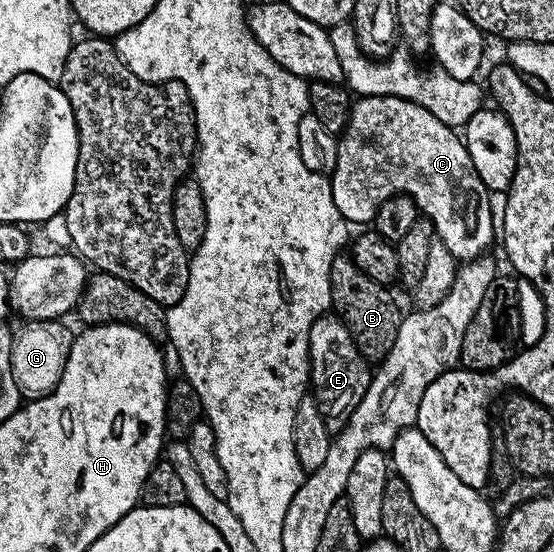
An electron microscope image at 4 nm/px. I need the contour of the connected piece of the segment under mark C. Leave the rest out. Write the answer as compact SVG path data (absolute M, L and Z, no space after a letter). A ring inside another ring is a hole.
M372 95L359 97L351 105L350 121L338 143L338 159L333 174L329 175L332 188L332 200L340 208L347 223L373 223L376 212L384 200L397 194L407 194L419 211L430 219L434 226L437 241L443 242L459 260L481 258L487 253L490 245L496 242L496 210L490 207L491 191L480 180L468 156L468 148L460 137L459 131L440 120L421 107L419 103L396 95Z

